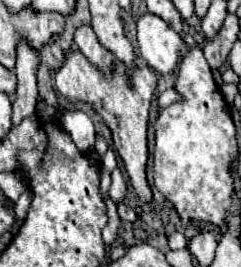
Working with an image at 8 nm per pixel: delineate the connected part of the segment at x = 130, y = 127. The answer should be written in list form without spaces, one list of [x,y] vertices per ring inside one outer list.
[[[69,51],[65,65],[55,73],[55,89],[59,91],[59,95],[63,95],[65,101],[69,101],[69,103],[83,101],[83,103],[91,105],[101,115],[103,123],[111,129],[115,151],[121,157],[123,169],[129,175],[129,183],[135,189],[141,203],[151,203],[151,199],[153,199],[151,187],[145,177],[145,169],[147,169],[147,157],[149,157],[147,117],[149,117],[149,107],[151,107],[151,99],[155,95],[157,83],[159,83],[157,73],[149,67],[137,67],[131,77],[131,83],[127,83],[121,65],[115,65],[111,69],[111,73],[105,75],[105,73],[97,71],[77,51]]]

